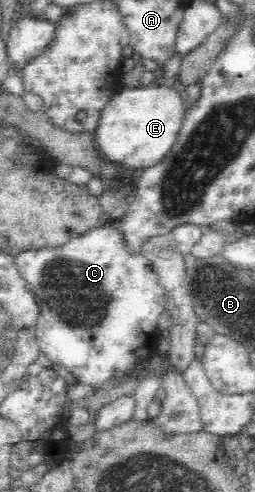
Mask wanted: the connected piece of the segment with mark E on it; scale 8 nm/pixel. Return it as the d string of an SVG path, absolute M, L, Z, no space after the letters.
M170 83L125 86L103 108L98 127L93 132L95 148L107 160L121 162L127 174L155 166L173 148L183 124L184 114L183 100Z

